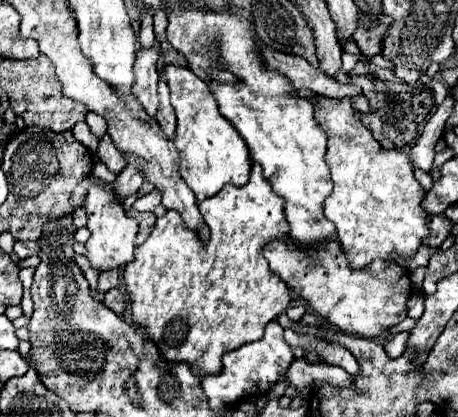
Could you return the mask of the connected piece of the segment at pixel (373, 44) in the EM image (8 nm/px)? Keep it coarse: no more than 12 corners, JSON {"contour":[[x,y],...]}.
{"contour":[[359,16],[353,40],[365,58],[381,54],[381,36],[389,26],[375,22],[373,28],[361,26]]}

